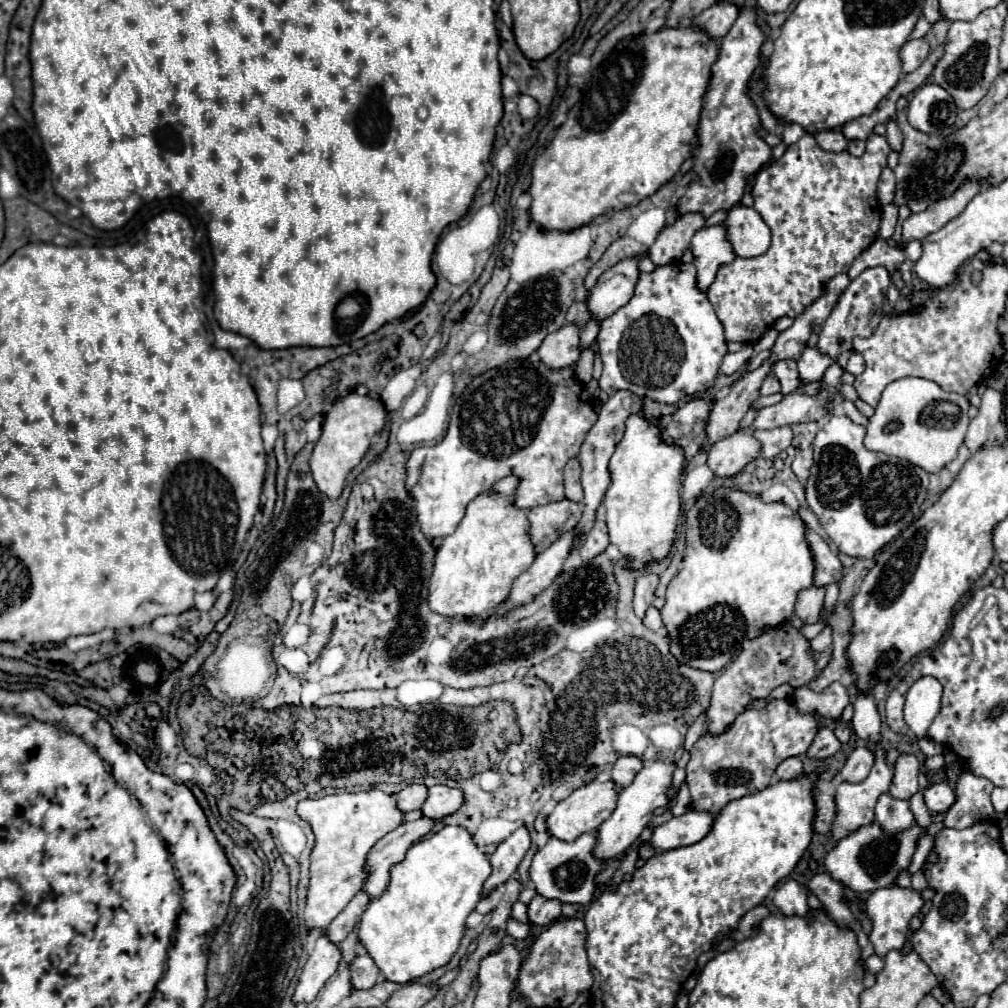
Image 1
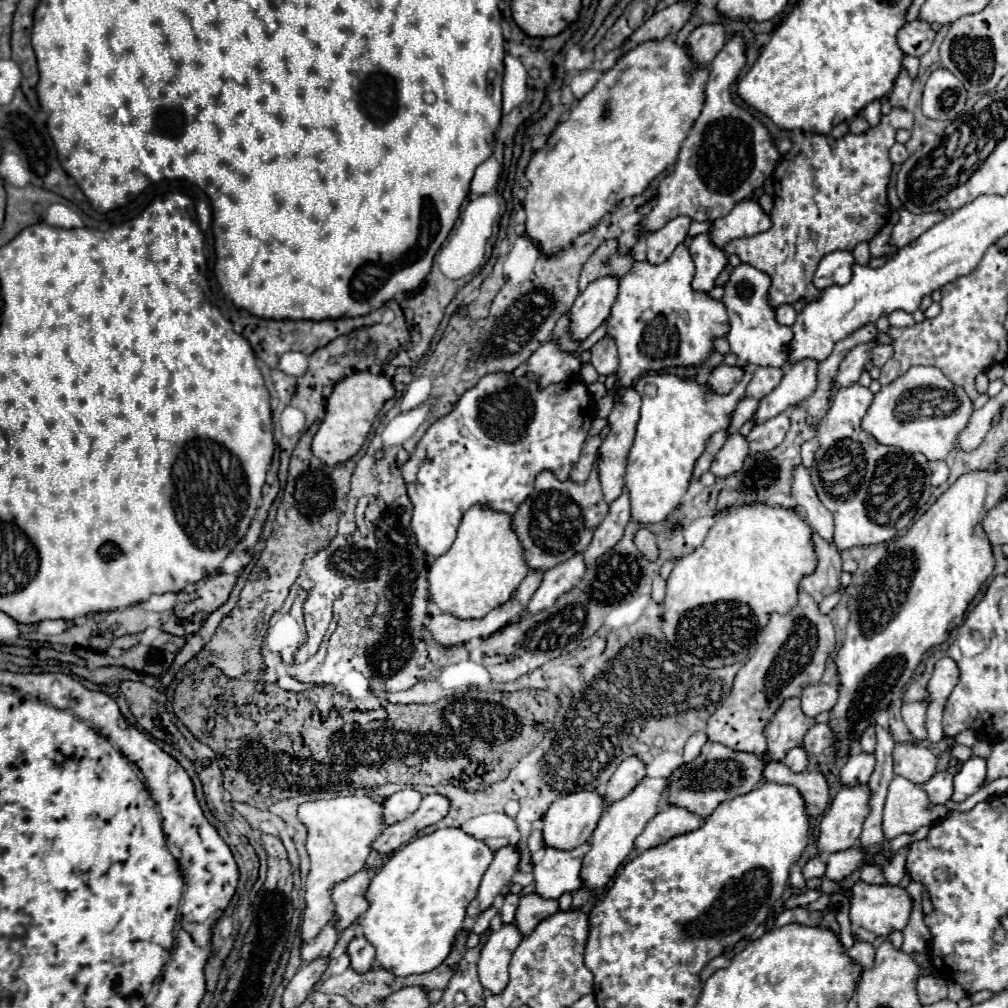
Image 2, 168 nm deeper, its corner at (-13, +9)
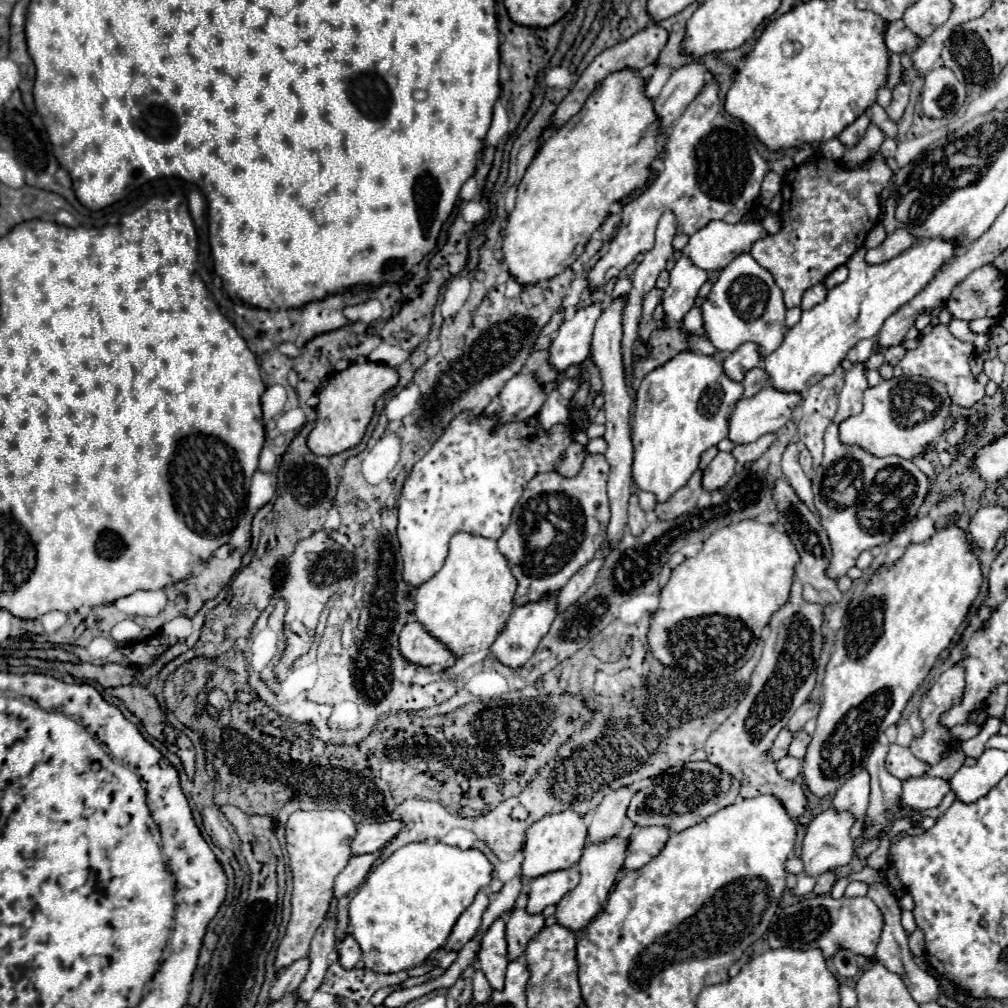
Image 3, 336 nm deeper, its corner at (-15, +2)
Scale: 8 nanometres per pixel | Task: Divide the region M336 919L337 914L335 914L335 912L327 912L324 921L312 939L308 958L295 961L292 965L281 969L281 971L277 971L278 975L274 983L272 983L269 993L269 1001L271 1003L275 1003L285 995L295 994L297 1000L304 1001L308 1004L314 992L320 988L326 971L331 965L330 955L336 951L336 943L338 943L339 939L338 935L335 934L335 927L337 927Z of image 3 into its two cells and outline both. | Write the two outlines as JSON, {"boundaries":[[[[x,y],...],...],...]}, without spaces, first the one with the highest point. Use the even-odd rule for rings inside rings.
{"boundaries":[[[[327,912],[324,921],[314,935],[308,955],[309,969],[308,974],[295,991],[297,1000],[304,1001],[306,1004],[312,998],[317,989],[320,988],[326,971],[330,964],[330,955],[336,951],[338,935],[335,934],[337,914]]],[[[308,958],[295,961],[292,965],[277,971],[276,980],[272,983],[269,993],[269,1001],[275,1003],[278,999],[282,999],[285,995],[295,994],[298,986],[308,974],[309,960]]]]}

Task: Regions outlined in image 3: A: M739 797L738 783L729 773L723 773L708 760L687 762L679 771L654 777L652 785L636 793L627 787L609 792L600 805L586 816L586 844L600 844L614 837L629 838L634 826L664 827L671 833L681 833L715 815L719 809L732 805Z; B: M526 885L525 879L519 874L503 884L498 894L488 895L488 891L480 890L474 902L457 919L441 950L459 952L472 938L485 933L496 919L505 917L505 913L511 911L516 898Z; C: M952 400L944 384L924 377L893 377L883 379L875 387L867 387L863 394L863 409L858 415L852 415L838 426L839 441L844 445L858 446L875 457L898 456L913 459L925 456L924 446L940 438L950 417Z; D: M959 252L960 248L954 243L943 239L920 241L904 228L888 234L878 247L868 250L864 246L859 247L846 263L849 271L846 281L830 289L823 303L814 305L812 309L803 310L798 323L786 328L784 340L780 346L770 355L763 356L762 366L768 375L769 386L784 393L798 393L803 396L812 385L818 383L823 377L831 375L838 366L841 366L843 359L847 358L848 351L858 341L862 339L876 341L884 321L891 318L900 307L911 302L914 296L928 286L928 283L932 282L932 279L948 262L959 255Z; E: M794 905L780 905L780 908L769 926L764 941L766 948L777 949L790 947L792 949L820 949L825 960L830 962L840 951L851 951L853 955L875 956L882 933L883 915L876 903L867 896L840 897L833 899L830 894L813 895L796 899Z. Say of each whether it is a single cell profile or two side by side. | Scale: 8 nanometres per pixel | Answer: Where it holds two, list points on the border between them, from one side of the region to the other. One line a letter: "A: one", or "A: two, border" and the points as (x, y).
A: two, border (635, 793), (627, 804), (626, 809), (626, 815), (635, 825)
B: two, border (490, 895), (487, 906), (482, 913), (477, 934)
C: one
D: two, border (919, 242), (915, 242), (900, 254), (877, 264), (869, 264), (864, 259), (866, 250)
E: one

